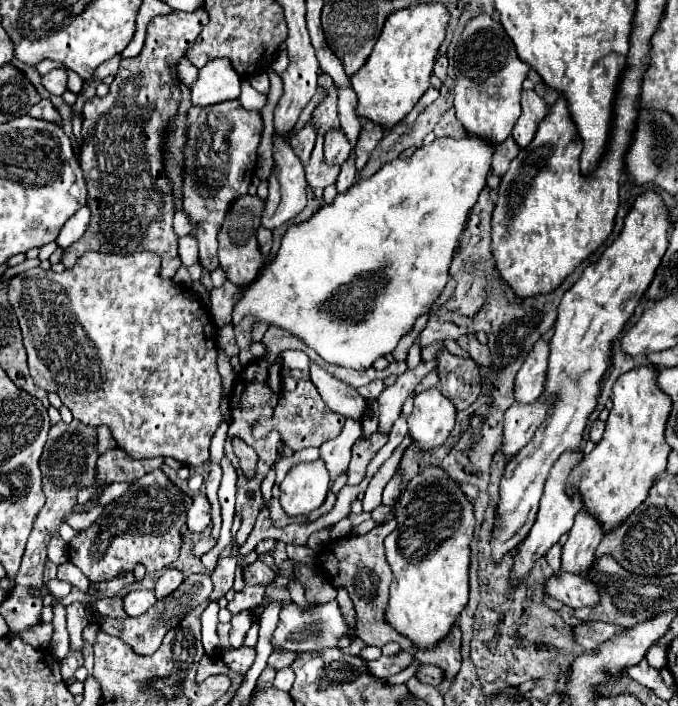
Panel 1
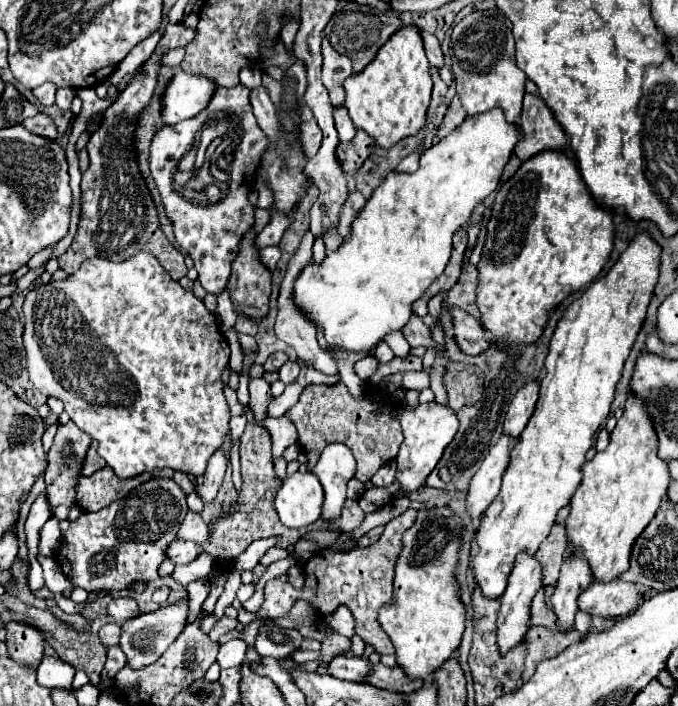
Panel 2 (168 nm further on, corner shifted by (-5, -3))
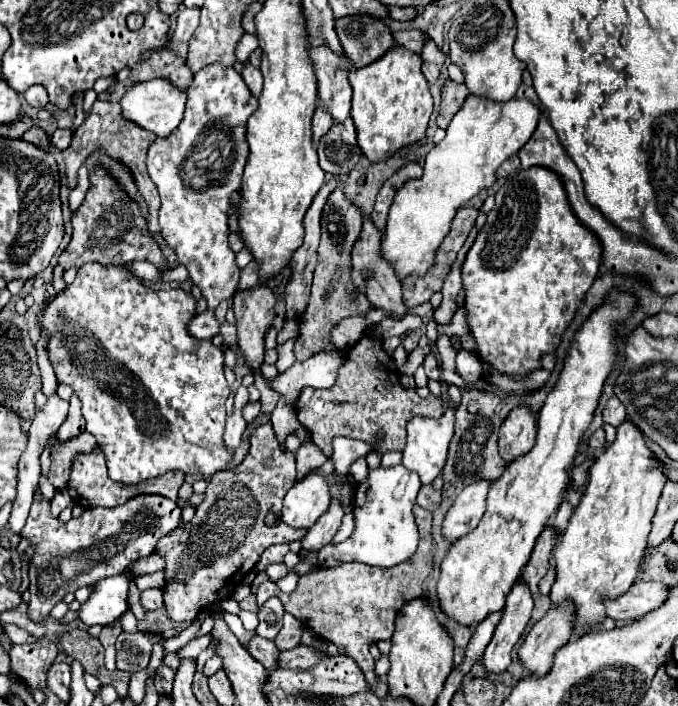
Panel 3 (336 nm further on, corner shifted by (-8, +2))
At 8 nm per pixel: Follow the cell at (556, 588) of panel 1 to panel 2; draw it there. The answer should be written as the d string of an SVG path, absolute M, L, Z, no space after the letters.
M621 579L599 583L593 581L579 595L579 611L589 613L591 617L625 617L637 609L643 593L637 591L633 583L625 583Z

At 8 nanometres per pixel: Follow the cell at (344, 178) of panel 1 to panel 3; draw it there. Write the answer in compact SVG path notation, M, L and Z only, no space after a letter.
M366 216L364 220L364 226L362 226L362 232L360 232L360 238L354 246L354 252L352 252L352 266L354 266L354 272L364 280L364 286L366 286L366 296L368 300L378 306L378 308L384 308L396 316L404 316L406 314L406 306L402 302L402 288L400 288L400 280L398 276L394 276L394 270L390 268L390 264L386 264L386 260L382 260L382 256L378 256L378 248L380 248L380 240L382 240L382 234L380 230L372 224L372 220Z

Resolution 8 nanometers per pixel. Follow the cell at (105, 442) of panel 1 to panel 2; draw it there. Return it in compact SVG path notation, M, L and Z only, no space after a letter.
M95 441L91 443L91 447L89 447L89 455L87 455L87 461L85 461L85 475L91 475L91 473L95 473L95 471L99 471L99 469L103 469L107 463L103 461L103 457L99 457L99 453L97 453L97 447L99 445L95 445Z

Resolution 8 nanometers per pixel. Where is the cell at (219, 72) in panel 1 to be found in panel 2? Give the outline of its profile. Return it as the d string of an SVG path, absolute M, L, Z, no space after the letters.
M177 69L163 95L163 121L175 125L183 119L195 117L207 107L207 101L211 101L215 87L215 81L209 77L195 77Z

